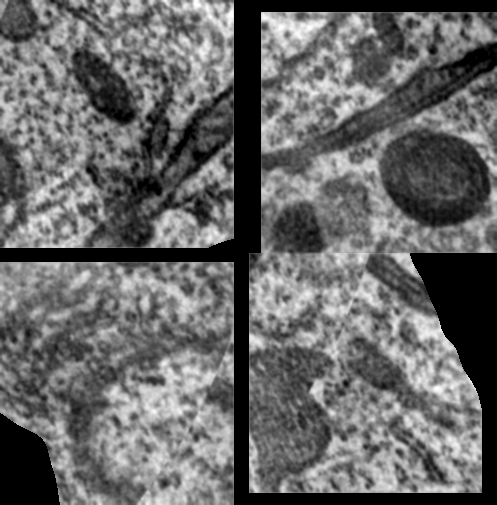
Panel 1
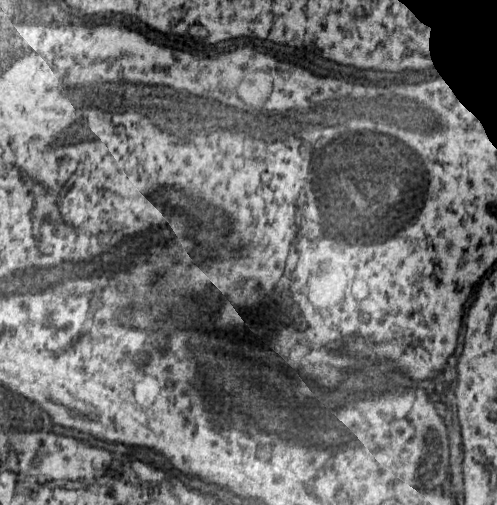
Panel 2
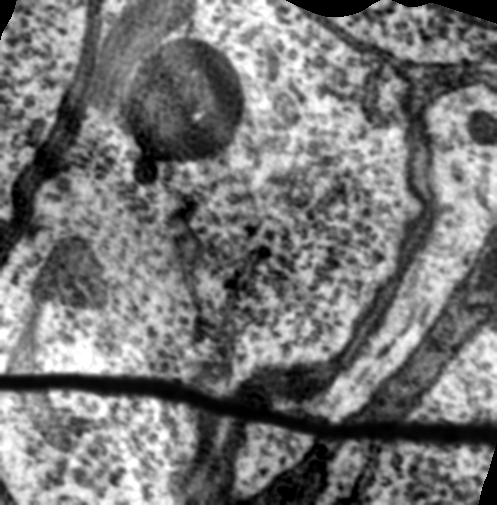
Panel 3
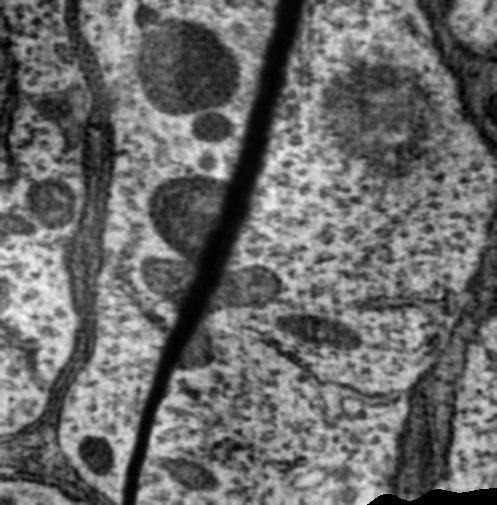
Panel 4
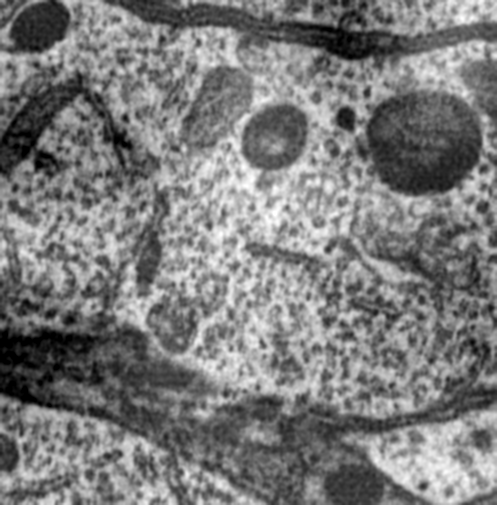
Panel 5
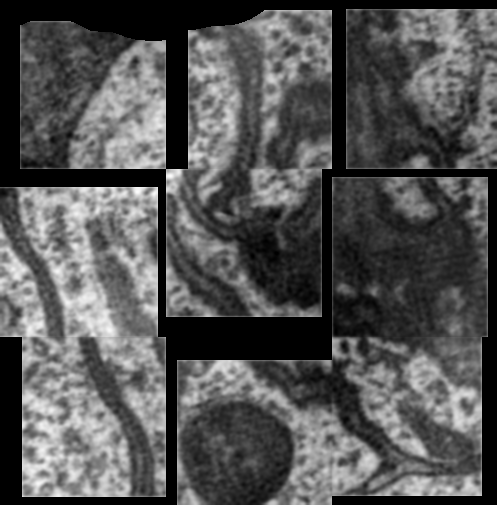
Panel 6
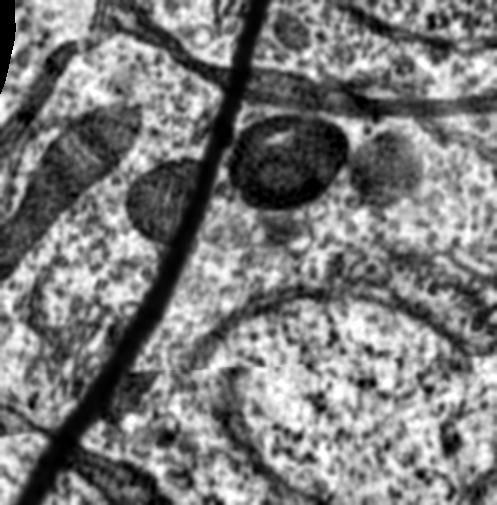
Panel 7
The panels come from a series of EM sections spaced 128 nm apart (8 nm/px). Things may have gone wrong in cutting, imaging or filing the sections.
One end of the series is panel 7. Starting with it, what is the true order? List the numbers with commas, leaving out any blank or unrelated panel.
7, 1, 4, 5, 3, 2, 6

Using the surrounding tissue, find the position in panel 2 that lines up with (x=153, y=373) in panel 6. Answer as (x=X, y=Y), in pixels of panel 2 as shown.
(x=305, y=98)

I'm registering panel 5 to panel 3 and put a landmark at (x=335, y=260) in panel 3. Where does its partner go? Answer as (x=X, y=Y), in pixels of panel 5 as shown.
(x=323, y=329)

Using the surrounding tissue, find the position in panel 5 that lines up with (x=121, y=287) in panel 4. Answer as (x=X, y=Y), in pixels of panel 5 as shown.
(x=209, y=61)

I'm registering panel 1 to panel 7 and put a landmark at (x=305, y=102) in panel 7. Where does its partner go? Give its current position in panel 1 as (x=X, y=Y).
(x=400, y=125)

